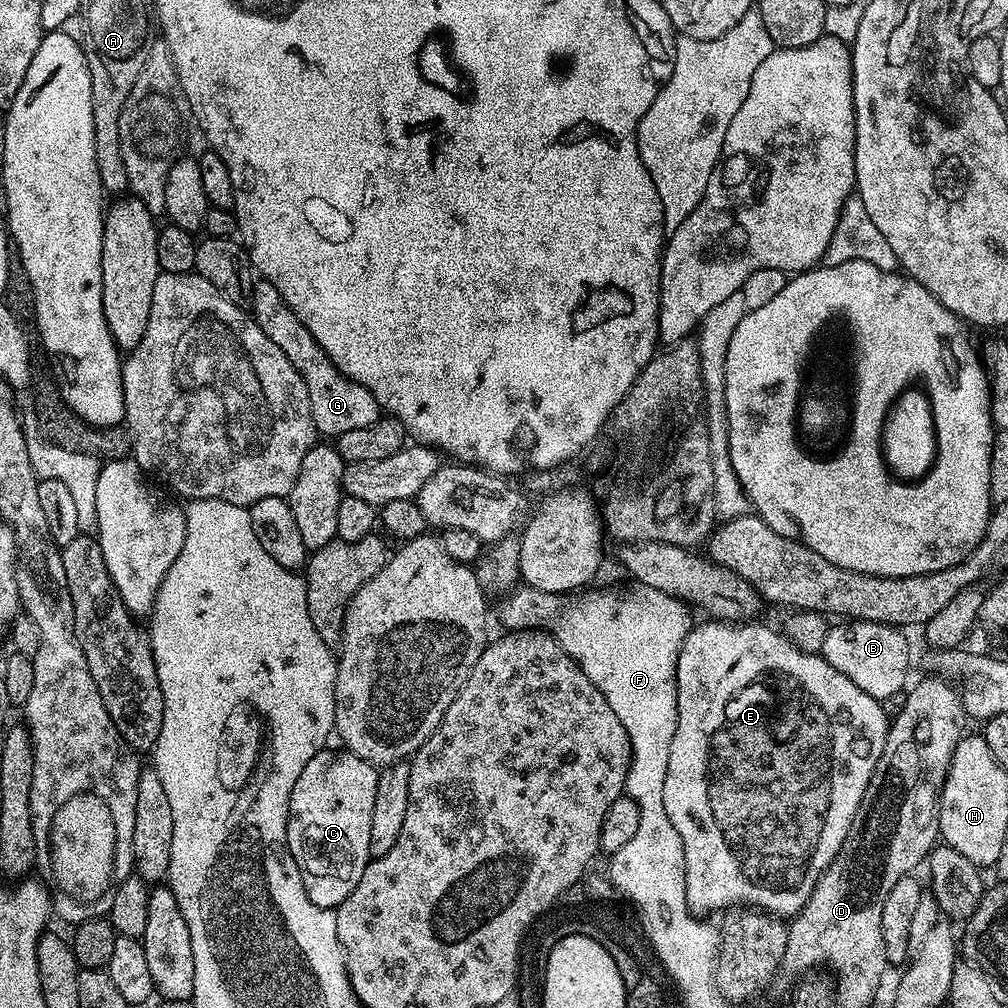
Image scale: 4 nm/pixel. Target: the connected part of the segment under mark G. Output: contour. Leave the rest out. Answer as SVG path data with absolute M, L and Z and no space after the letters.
M260 278L253 283L250 315L258 322L266 338L270 338L270 342L274 342L274 346L278 346L278 350L282 350L282 354L290 358L302 382L306 382L306 394L310 398L310 414L321 437L337 438L348 430L361 429L379 420L382 409L374 394L366 390L364 384L354 382L349 376L342 374L338 366L334 366L326 350L322 350L322 346L314 342L314 334L310 334L306 326L302 326L298 314L294 314L294 310L286 306L282 294L278 294L278 290L269 280Z

